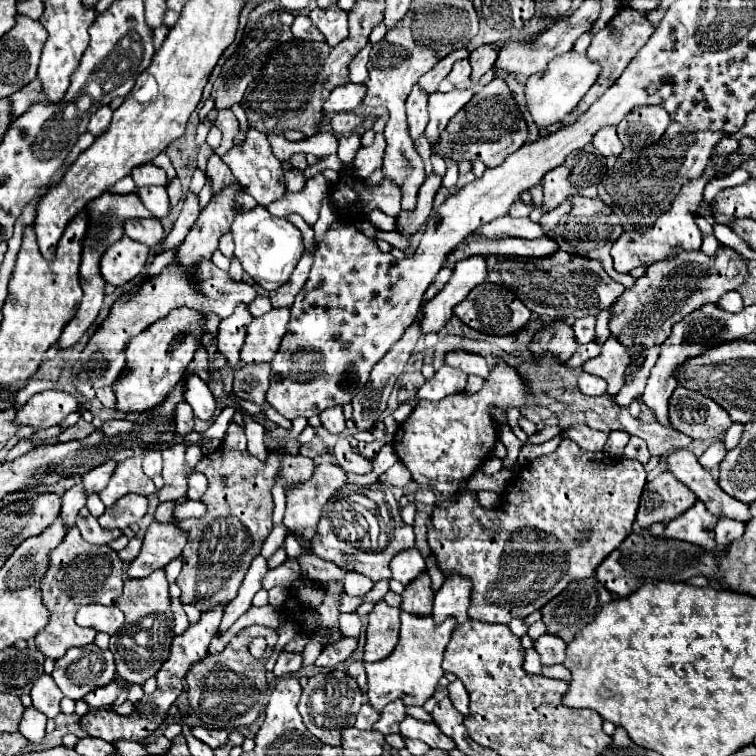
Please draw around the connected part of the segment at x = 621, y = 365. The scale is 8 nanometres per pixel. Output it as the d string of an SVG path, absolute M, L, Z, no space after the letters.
M609 338L605 344L603 344L603 350L597 358L589 360L583 364L583 370L589 372L589 374L595 374L595 376L601 376L607 380L607 392L611 396L615 396L621 386L623 386L623 374L625 374L625 368L629 364L629 354L627 354L627 348Z

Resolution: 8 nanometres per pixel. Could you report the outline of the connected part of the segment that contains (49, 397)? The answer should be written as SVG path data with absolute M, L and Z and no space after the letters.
M45 390L29 398L29 402L17 410L17 424L31 424L37 430L61 424L67 414L81 408L77 394L67 394L59 390Z

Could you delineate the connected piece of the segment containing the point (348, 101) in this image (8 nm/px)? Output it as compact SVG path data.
M345 84L331 92L329 100L325 102L325 114L337 114L337 112L351 112L357 106L363 104L365 96L365 84Z

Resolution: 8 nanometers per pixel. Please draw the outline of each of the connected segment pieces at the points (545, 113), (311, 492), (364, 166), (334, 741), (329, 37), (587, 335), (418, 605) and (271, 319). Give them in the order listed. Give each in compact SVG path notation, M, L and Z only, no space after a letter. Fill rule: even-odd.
M573 50L563 56L553 58L545 72L533 74L525 86L525 100L527 100L527 110L535 126L541 130L541 128L561 122L577 106L577 102L591 88L597 76L599 76L599 64L591 62L585 54L575 54Z
M323 464L317 466L311 480L305 484L299 484L295 488L287 490L287 510L283 524L291 534L301 534L307 544L313 544L313 538L317 536L317 524L321 520L321 510L327 504L327 500L333 496L335 490L339 490L343 484L347 484L347 472L339 464Z
M375 134L375 142L367 148L361 148L353 160L355 176L367 180L375 170L379 170L383 150L385 150L385 138L383 138L383 134Z
M333 670L327 674L319 672L311 676L303 688L303 694L299 700L299 714L303 716L303 722L313 736L317 736L325 744L339 746L341 732L347 726L353 726L353 716L357 716L363 702L365 702L365 694L361 692L355 678L351 678L343 670Z
M315 8L309 12L309 18L313 26L321 30L329 46L337 46L341 40L347 38L347 12L343 12L341 8Z
M583 316L579 320L575 320L573 330L575 330L575 338L579 344L587 344L591 340L595 340L595 316Z
M421 572L421 576L417 576L417 580L413 580L413 584L409 584L405 588L405 592L401 594L403 602L401 602L401 610L411 612L411 614L431 614L433 608L433 588L431 588L431 576L429 572Z
M273 308L271 312L253 318L247 328L247 338L241 348L241 360L245 364L255 362L271 362L281 338L287 332L289 308Z

